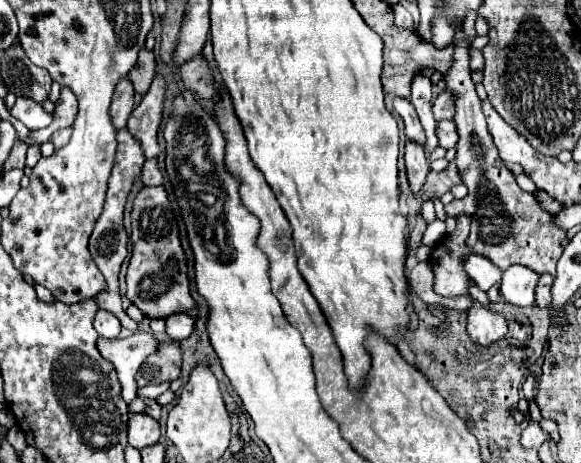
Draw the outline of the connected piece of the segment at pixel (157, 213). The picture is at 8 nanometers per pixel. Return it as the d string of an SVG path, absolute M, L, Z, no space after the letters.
M163 185L143 187L133 203L131 213L133 255L127 269L127 299L139 307L149 319L167 319L171 313L193 309L197 303L191 297L187 277L187 255L181 245L177 217Z

